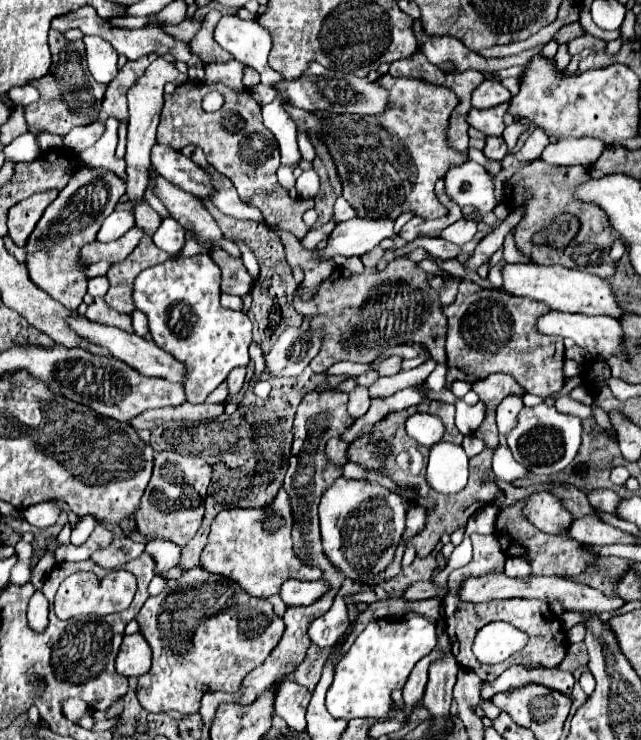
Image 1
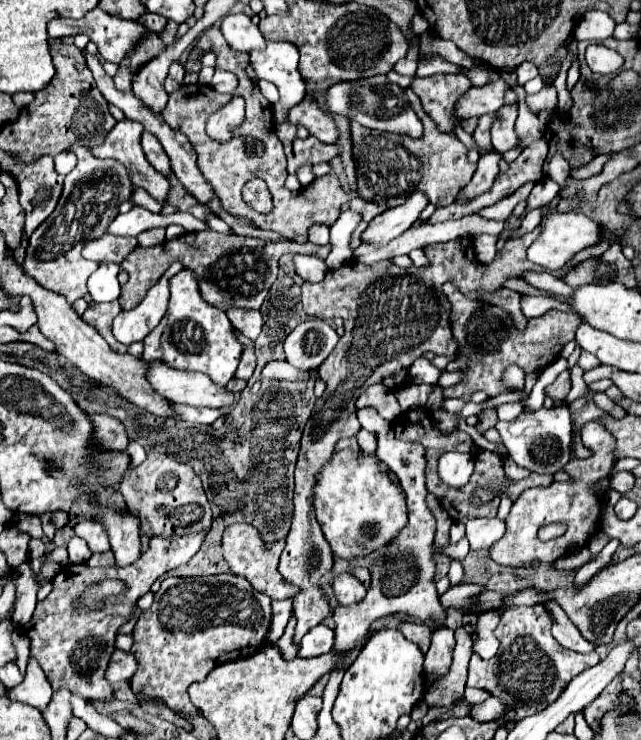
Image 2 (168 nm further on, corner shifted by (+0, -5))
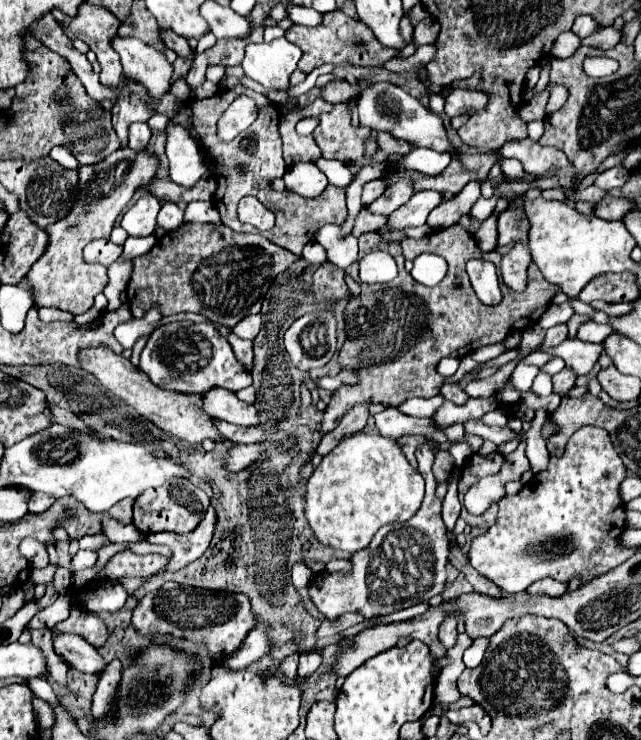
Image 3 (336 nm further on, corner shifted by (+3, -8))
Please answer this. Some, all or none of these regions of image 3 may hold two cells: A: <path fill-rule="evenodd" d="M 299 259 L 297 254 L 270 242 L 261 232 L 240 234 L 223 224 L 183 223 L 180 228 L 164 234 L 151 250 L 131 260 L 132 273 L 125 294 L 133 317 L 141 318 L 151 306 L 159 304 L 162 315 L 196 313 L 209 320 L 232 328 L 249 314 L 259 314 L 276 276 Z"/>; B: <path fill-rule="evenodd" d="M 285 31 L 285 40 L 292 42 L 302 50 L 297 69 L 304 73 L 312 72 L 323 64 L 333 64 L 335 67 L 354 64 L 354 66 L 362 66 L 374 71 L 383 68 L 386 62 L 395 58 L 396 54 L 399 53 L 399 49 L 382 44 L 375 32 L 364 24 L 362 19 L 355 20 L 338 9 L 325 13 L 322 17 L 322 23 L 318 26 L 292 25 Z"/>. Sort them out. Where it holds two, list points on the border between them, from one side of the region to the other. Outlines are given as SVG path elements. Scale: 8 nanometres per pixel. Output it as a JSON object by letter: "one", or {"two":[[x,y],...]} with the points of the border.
{"A":"one","B":"one"}

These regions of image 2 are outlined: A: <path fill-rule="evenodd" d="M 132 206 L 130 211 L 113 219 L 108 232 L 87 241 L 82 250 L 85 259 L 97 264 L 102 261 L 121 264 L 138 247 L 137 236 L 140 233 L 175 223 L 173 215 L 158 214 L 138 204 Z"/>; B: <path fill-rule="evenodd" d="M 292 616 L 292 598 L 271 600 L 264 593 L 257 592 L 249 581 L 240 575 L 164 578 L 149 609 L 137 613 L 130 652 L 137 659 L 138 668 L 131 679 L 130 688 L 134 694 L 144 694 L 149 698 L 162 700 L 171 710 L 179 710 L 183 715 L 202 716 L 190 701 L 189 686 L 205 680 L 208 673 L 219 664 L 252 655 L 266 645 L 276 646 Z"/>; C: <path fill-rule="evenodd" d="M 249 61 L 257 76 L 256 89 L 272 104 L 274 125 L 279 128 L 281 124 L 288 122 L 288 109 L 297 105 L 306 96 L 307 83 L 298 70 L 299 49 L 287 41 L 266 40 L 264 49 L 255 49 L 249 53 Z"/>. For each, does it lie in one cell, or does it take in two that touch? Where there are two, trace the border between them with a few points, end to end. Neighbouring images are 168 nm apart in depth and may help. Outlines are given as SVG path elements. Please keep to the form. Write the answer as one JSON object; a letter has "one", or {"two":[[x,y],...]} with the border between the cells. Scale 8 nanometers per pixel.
{"A":{"two":[[108,232],[113,235],[136,238]]},"B":{"two":[[272,600],[270,603],[270,624],[266,636],[267,644]]},"C":{"two":[[257,79],[263,78],[268,80],[278,90],[279,98],[272,105]]}}

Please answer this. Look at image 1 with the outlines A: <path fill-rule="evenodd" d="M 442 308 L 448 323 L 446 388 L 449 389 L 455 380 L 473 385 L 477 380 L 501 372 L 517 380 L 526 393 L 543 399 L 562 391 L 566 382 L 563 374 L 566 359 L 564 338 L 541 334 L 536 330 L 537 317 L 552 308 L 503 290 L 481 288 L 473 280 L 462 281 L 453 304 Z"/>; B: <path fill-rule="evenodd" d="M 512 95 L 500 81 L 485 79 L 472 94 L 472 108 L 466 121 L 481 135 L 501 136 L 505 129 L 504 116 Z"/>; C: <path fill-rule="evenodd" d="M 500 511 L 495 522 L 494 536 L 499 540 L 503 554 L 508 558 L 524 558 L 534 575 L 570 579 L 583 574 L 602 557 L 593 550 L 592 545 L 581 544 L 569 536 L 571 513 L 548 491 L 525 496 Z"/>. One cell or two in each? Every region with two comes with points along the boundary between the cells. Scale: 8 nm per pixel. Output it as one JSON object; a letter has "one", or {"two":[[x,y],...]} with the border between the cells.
{"A":"one","B":{"two":[[507,102],[504,101],[488,108],[472,108]]},"C":{"two":[[529,497],[521,513],[536,527],[550,534],[557,534],[565,528],[568,529]]}}

